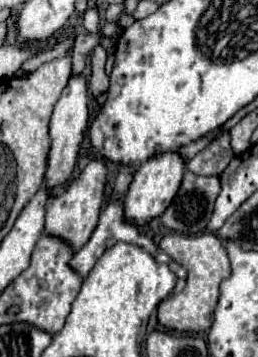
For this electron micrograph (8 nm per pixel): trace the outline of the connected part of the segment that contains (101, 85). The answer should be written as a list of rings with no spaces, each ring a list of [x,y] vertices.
[[[97,45],[91,53],[91,77],[89,77],[89,91],[93,95],[101,95],[109,87],[109,77],[105,75],[105,59],[107,59],[105,49]]]

